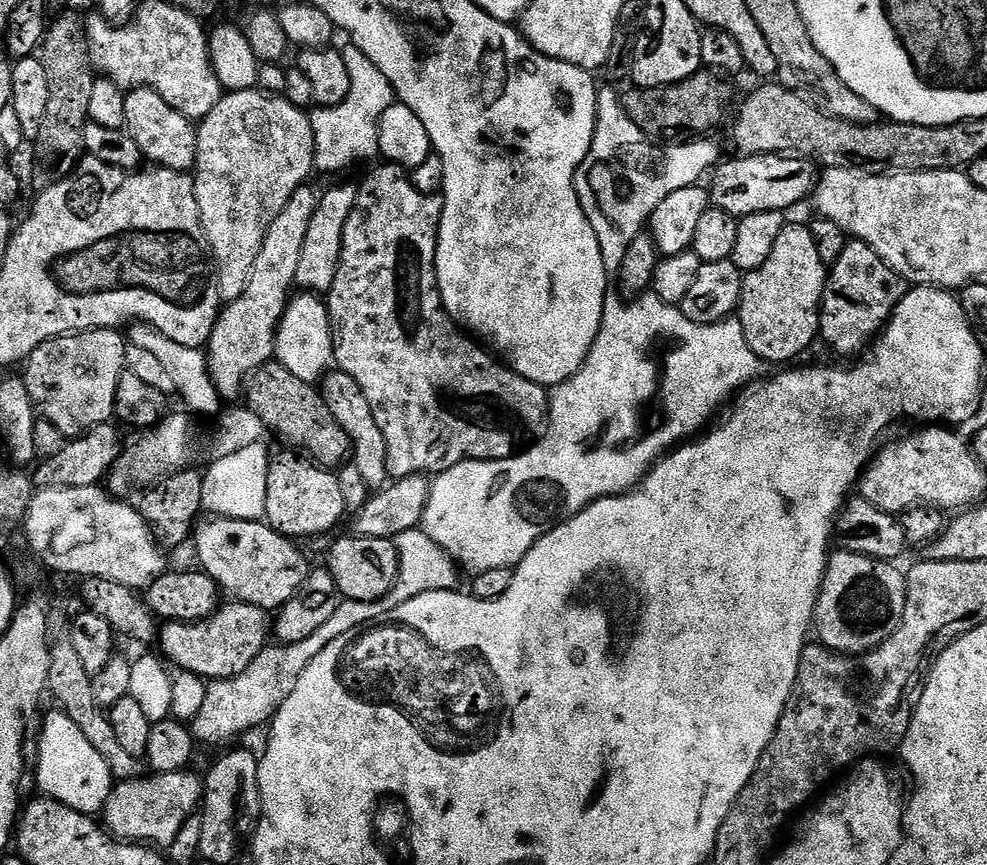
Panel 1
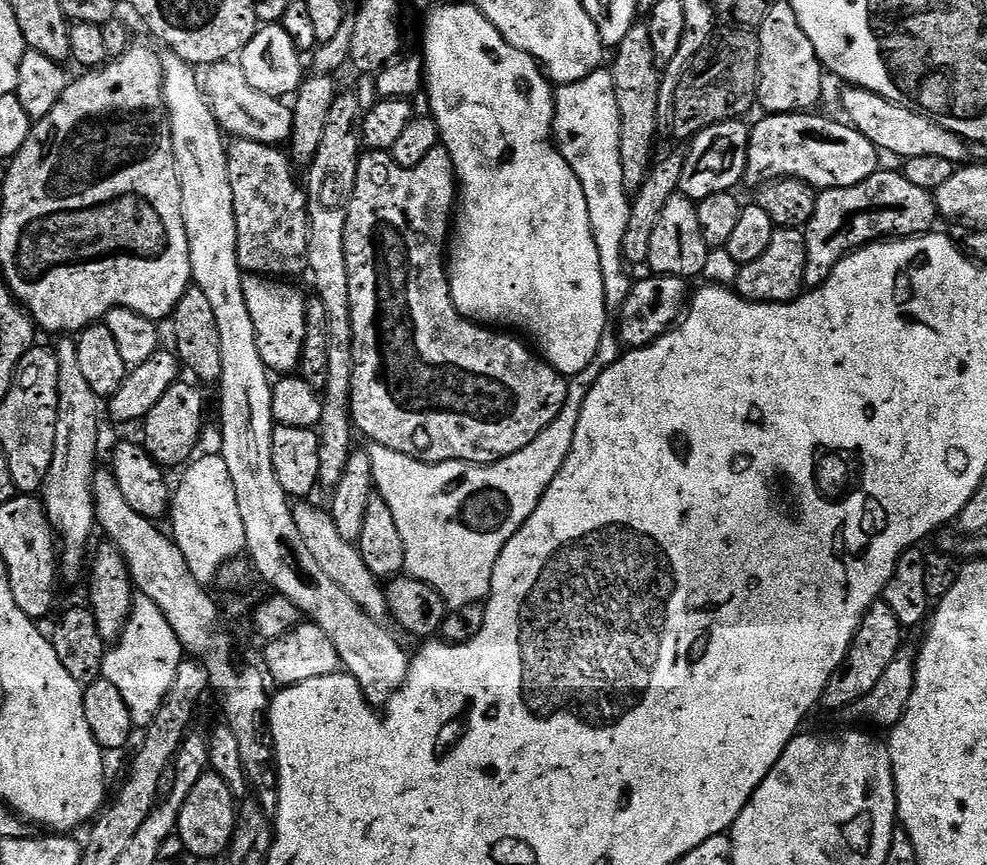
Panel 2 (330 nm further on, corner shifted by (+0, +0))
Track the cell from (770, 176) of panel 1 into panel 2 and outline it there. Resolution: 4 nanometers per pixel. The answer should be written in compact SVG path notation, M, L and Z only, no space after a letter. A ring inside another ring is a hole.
M817 114L765 115L750 128L748 165L744 180L753 186L769 180L794 178L817 190L849 188L866 182L881 167L881 153L857 128L847 122L839 124Z

